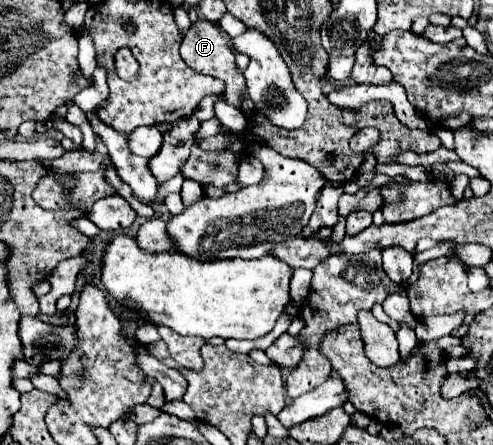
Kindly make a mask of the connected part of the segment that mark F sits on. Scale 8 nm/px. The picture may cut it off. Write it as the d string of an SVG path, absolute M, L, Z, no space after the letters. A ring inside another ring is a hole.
M197 21L197 23L193 23L191 29L185 33L185 37L181 41L181 57L195 71L205 71L207 75L213 75L213 77L221 79L227 85L225 101L235 105L235 107L241 105L241 97L239 95L243 91L247 91L245 77L237 71L237 67L235 67L235 53L227 45L227 39L225 39L223 31L215 23L211 23L211 21Z

